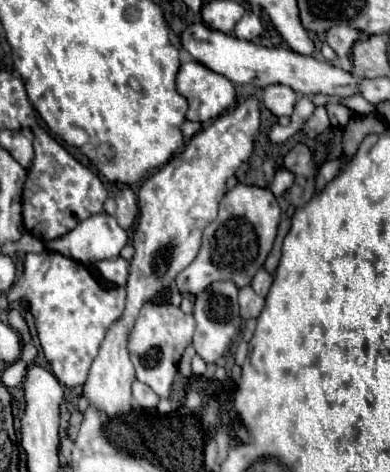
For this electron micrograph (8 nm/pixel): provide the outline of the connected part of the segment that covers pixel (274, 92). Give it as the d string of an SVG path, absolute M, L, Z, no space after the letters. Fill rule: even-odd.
M269 85L263 89L261 101L277 117L291 115L295 101L297 101L297 93L293 89L289 89L287 85Z

